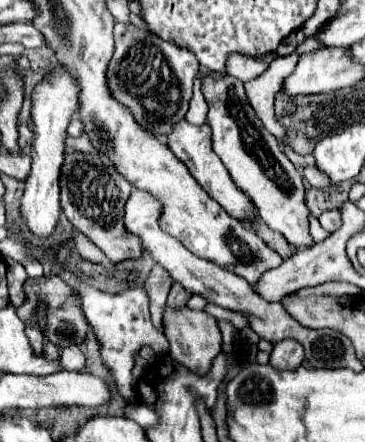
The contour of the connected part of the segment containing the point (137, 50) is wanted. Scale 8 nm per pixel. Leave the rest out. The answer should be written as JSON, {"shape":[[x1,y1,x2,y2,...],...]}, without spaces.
{"shape":[[128,23,114,25,114,41,116,51,108,65,108,83,114,97,132,109,140,125,152,129,160,139,164,139,164,133,168,133,176,121,182,121,188,111,194,77,198,73,196,55,186,47]]}

